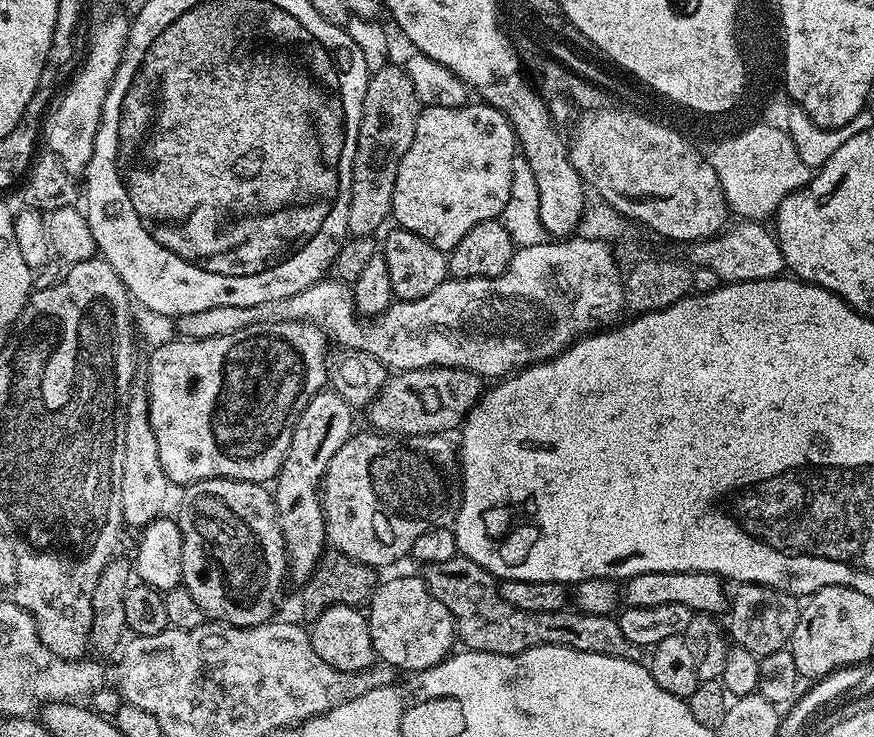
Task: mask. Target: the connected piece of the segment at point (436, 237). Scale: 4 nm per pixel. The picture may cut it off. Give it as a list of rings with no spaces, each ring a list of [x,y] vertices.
[[[469,102],[463,108],[425,107],[414,142],[398,166],[392,199],[395,223],[426,238],[430,246],[451,252],[478,222],[495,220],[503,213],[517,158],[516,132],[499,108],[483,102]]]

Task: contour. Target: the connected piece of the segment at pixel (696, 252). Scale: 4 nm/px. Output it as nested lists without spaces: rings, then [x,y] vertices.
[[[741,219],[736,223],[740,224],[733,223],[708,240],[695,241],[689,247],[692,249],[689,250],[687,259],[701,268],[712,268],[721,282],[741,284],[777,279],[785,271],[785,267],[782,250],[778,246],[773,229],[755,220]]]

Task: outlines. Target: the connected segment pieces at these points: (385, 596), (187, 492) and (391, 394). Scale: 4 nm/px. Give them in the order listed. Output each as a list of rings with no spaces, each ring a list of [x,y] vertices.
[[[419,575],[396,576],[393,580],[386,581],[385,584],[383,581],[367,605],[366,615],[373,653],[383,663],[394,666],[404,674],[421,672],[436,664],[441,664],[453,651],[452,643],[455,645],[458,640],[456,624],[452,620],[450,610],[446,610],[446,606],[442,606],[442,602],[438,602],[438,598],[430,594],[430,590],[424,585]]]
[[[215,476],[212,480],[199,480],[187,485],[180,496],[180,513],[174,516],[180,526],[182,534],[182,574],[184,575],[182,586],[190,590],[190,595],[198,606],[202,606],[205,617],[209,621],[229,624],[235,628],[253,628],[259,624],[269,623],[273,619],[272,611],[276,608],[276,595],[280,592],[280,583],[286,580],[290,569],[288,566],[288,552],[284,549],[284,539],[280,523],[276,517],[276,501],[271,491],[267,492],[264,484],[256,484],[252,480],[230,480],[223,476]]]
[[[415,368],[389,375],[374,399],[366,405],[373,429],[390,436],[435,436],[459,429],[480,402],[485,381],[465,368]]]

